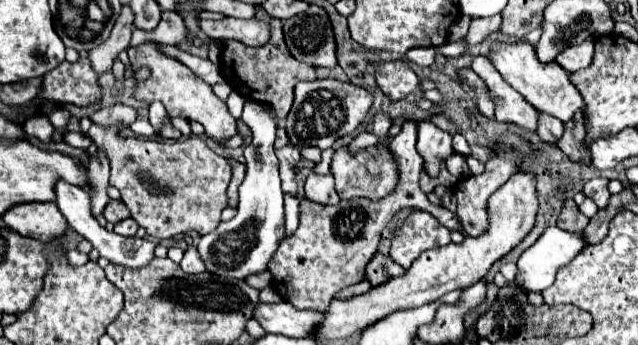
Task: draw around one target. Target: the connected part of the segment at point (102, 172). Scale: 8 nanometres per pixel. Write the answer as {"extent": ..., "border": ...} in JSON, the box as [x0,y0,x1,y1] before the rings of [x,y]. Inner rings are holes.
{"extent":[88,151,110,217],"border":[[[98,151],[94,157],[88,161],[88,195],[90,195],[90,207],[92,215],[98,217],[106,203],[110,201],[108,197],[108,175],[110,175],[110,165],[108,159]]]}

